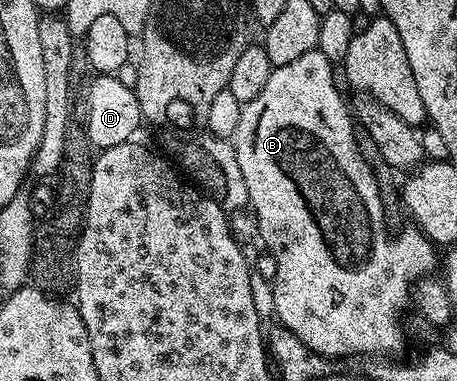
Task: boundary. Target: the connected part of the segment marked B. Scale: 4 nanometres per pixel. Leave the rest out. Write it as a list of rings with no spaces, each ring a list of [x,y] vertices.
[[[317,49],[304,52],[292,64],[276,66],[272,76],[268,76],[268,84],[260,91],[256,100],[245,103],[242,107],[239,127],[236,128],[232,141],[234,151],[240,162],[240,169],[244,174],[250,197],[249,209],[258,220],[257,237],[266,246],[265,249],[276,260],[276,276],[272,280],[275,294],[275,310],[277,321],[286,329],[292,331],[296,340],[300,340],[312,352],[325,358],[350,358],[354,354],[363,356],[398,356],[405,344],[406,338],[402,335],[402,313],[406,306],[411,305],[412,291],[420,278],[433,275],[440,262],[440,254],[435,243],[431,242],[421,230],[409,228],[399,234],[390,235],[386,231],[386,210],[382,207],[382,190],[370,171],[364,155],[358,151],[358,142],[354,139],[356,122],[348,109],[348,102],[342,99],[338,86],[334,83],[335,67]]]

